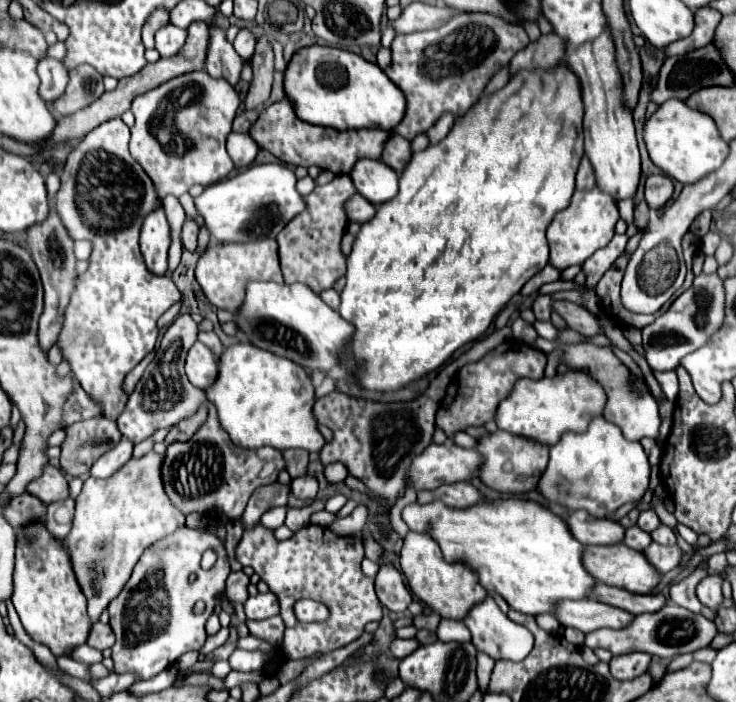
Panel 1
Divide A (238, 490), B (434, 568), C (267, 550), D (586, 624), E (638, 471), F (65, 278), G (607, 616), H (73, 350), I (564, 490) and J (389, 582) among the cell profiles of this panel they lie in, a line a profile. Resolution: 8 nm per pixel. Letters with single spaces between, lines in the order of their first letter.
A
B
C
D G
E I
F
H
J

